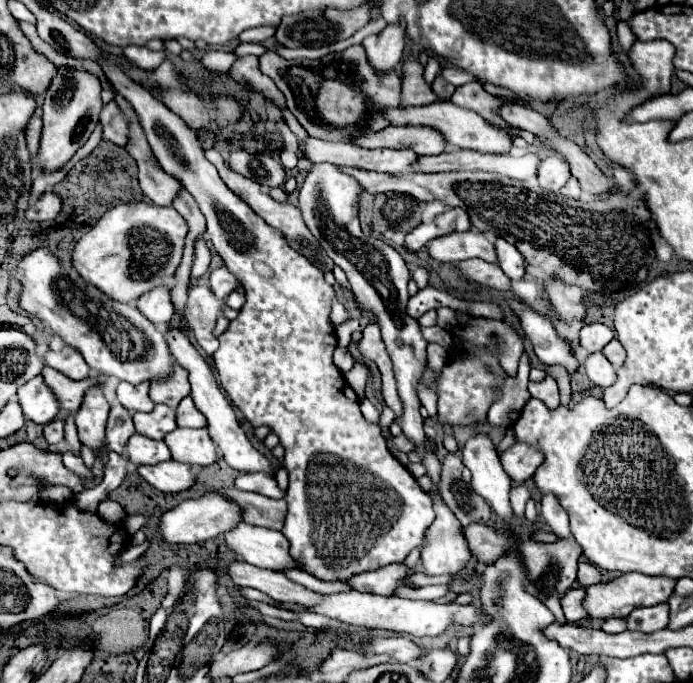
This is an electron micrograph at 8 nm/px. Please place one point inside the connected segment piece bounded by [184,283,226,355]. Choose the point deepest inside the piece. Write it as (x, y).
(203, 307)

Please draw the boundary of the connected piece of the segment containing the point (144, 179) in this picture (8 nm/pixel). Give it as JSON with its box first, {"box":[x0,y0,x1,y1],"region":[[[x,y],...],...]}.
{"box":[116,95,178,205],"region":[[[116,95],[116,103],[118,107],[122,107],[124,115],[130,119],[130,147],[126,149],[138,163],[138,179],[140,179],[142,193],[150,197],[156,205],[172,205],[174,191],[178,191],[178,181],[160,169],[142,133],[138,115],[132,111],[126,99],[122,99],[122,95]]]}

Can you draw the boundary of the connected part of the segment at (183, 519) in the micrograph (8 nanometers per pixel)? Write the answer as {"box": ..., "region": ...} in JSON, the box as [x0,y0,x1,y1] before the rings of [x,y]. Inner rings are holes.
{"box":[158,493,242,543],"region":[[[206,493],[200,499],[182,501],[178,507],[164,513],[160,519],[160,525],[158,525],[158,533],[168,543],[204,543],[208,539],[214,539],[214,537],[234,529],[240,521],[242,521],[242,509],[234,501],[226,499],[226,495]]]}

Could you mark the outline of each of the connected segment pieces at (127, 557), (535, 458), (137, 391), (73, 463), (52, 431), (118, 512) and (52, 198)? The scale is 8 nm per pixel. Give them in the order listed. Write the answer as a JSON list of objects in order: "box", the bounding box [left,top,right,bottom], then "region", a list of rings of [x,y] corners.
[{"box":[122,539,150,563],"region":[[[146,539],[142,545],[138,545],[138,547],[128,547],[124,553],[122,553],[122,563],[126,563],[126,561],[134,561],[136,557],[140,557],[146,549],[148,549],[148,545],[150,545],[150,539]]]},{"box":[500,443,544,483],"region":[[[514,443],[506,451],[500,453],[500,463],[510,479],[524,483],[528,477],[534,475],[538,465],[542,465],[544,453],[528,443]]]},{"box":[116,383,154,413],"region":[[[142,383],[142,385],[118,385],[116,389],[116,395],[118,395],[118,401],[130,411],[130,413],[136,413],[136,411],[152,411],[154,409],[154,403],[152,399],[148,397],[148,387],[150,383]]]},{"box":[62,451,92,479],"region":[[[68,451],[68,453],[64,453],[62,459],[64,459],[64,465],[66,465],[70,471],[76,471],[82,479],[92,479],[92,473],[90,473],[90,469],[84,465],[80,453]]]},{"box":[44,419,64,445],"region":[[[54,419],[48,425],[44,425],[44,437],[50,445],[56,445],[64,439],[64,419]]]},{"box":[98,499,126,525],"region":[[[104,499],[100,501],[100,509],[98,509],[98,515],[102,515],[102,519],[114,523],[114,525],[122,525],[124,519],[126,519],[126,513],[122,509],[120,503],[116,503],[114,499]]]},{"box":[28,191,60,221],"region":[[[46,191],[28,211],[28,221],[50,221],[60,213],[60,197],[54,191]]]}]

